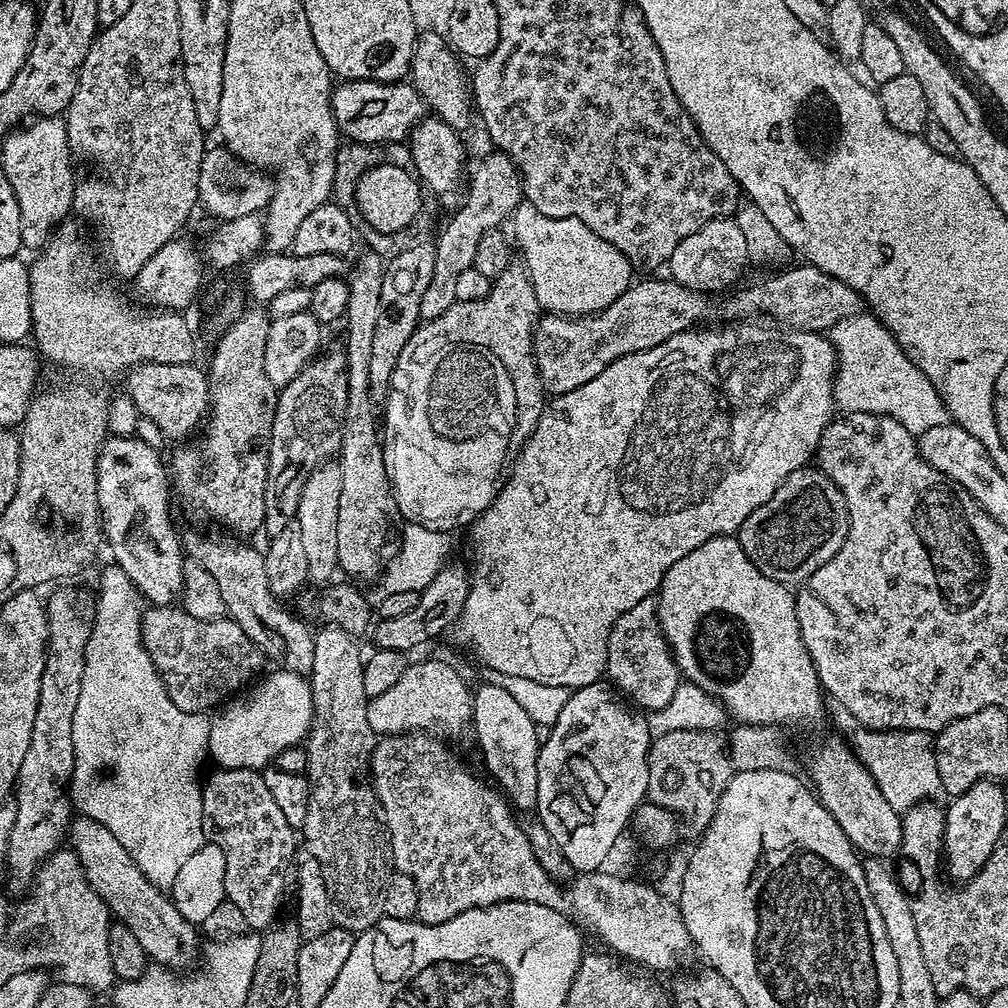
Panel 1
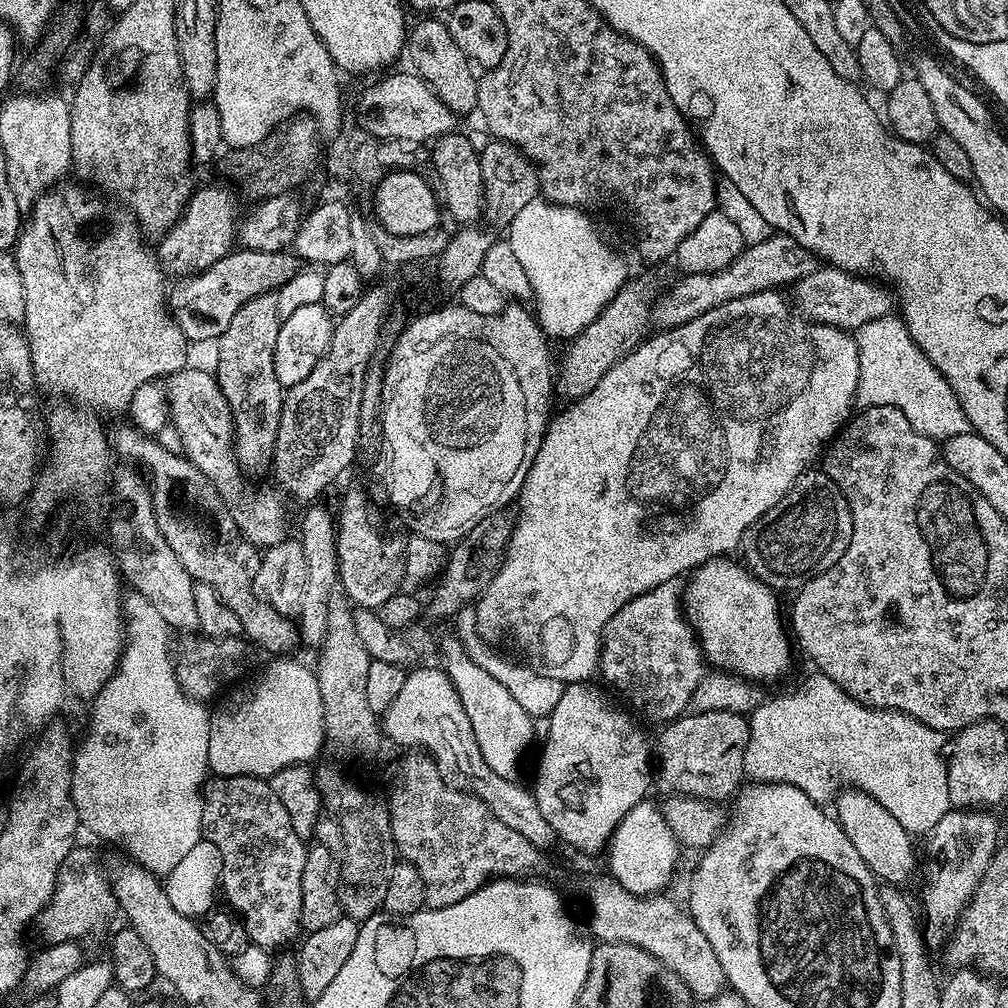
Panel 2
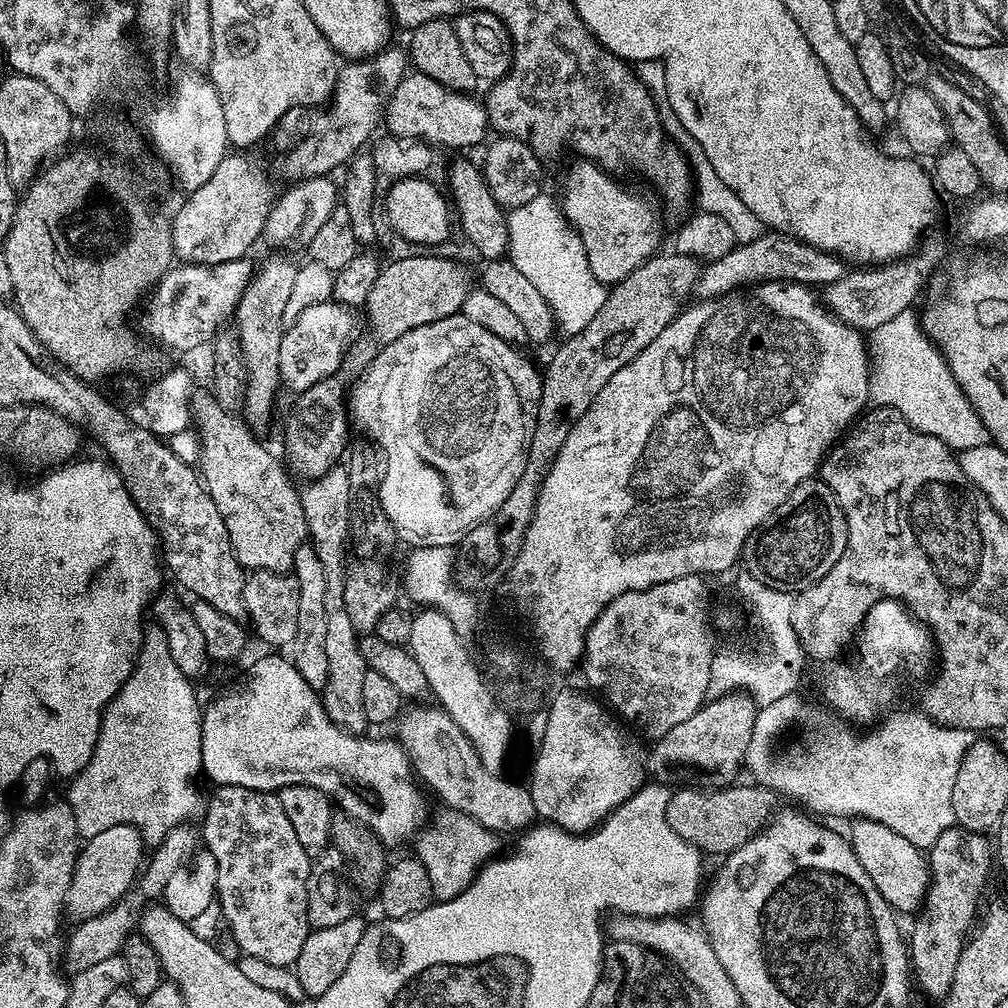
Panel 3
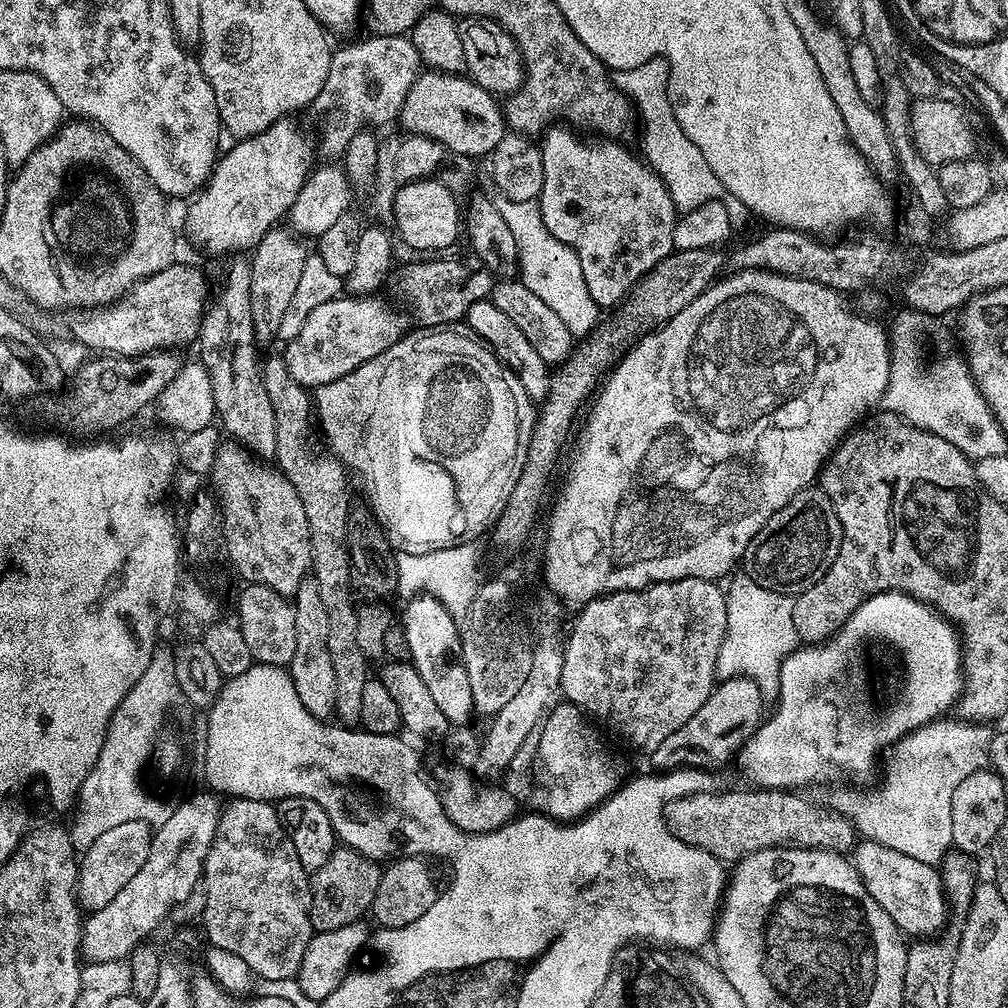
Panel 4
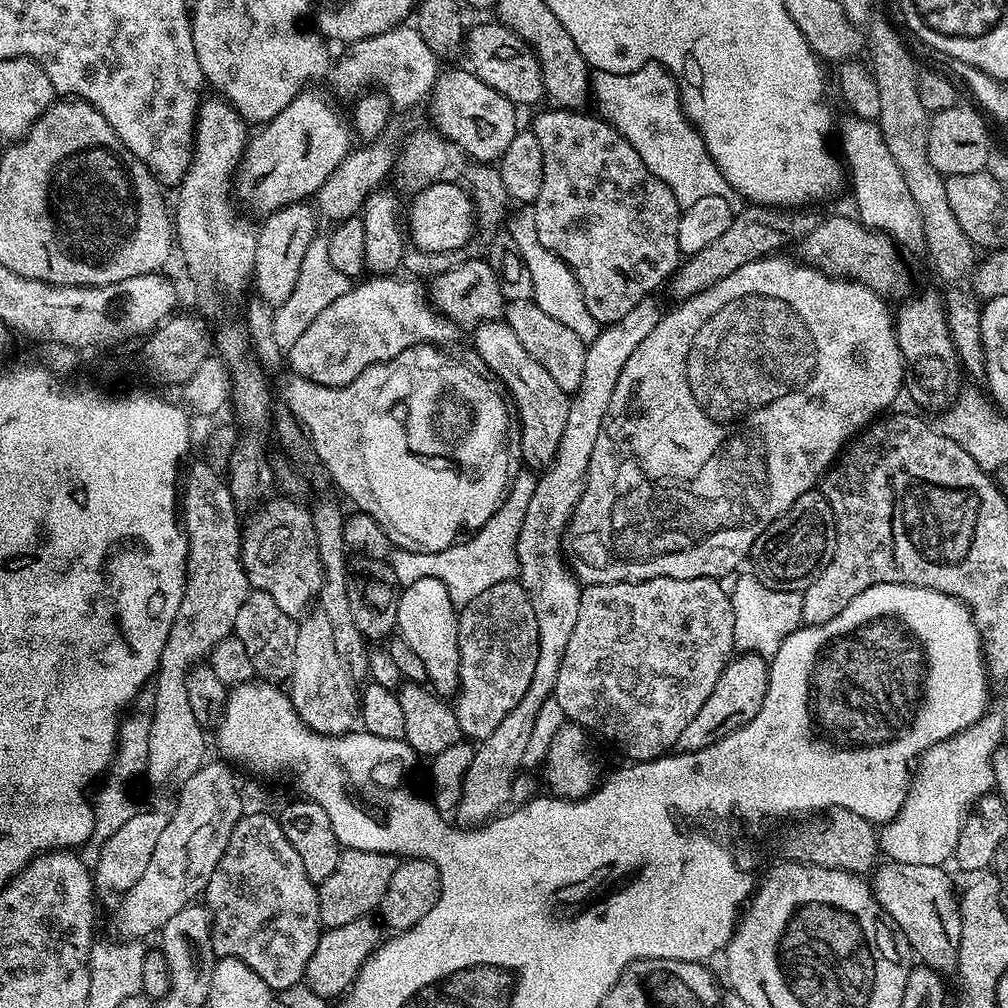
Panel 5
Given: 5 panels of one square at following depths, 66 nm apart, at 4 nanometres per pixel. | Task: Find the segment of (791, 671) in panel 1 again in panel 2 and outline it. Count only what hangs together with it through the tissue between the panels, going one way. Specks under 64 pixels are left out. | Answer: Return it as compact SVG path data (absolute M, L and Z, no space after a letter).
M732 558L708 560L691 573L690 579L692 581L685 583L682 588L682 611L705 661L713 669L732 673L749 682L776 679L791 662L793 648L786 631L785 617L784 620L780 617L777 593L753 576L743 563L735 564Z

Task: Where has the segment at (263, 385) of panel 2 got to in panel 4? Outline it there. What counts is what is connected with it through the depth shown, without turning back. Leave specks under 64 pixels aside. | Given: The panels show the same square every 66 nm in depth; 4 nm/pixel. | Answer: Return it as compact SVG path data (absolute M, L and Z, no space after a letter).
M291 227L271 228L259 242L250 256L250 310L257 341L264 342L275 337L282 326L282 314L294 299L294 290L302 278L302 266L306 266L309 249L304 249L305 241Z

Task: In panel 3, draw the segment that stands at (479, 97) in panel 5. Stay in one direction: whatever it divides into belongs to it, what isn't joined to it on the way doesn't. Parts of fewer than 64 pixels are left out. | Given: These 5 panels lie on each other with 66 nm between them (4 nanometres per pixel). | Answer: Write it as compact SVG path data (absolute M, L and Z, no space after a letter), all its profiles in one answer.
M412 70L394 90L382 120L386 128L388 124L387 131L393 137L421 140L432 146L441 144L444 148L472 148L475 144L483 145L490 133L488 109L484 107L483 99L476 98L467 92L456 92L442 86L434 78Z

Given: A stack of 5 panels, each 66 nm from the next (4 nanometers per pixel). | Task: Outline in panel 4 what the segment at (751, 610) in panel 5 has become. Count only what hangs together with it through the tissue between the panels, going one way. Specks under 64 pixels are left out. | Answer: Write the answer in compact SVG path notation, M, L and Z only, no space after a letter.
M746 570L735 571L729 582L730 586L727 585L725 593L726 634L715 662L717 679L749 676L755 680L765 701L775 701L780 695L782 662L800 644L797 628L794 626L796 599L791 593L772 591L762 586Z

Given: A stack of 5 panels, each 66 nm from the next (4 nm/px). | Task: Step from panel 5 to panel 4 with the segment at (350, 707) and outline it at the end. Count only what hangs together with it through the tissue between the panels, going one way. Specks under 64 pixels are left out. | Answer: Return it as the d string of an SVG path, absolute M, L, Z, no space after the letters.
M306 578L294 593L296 610L296 649L292 655L290 671L298 690L298 698L314 715L328 718L336 711L336 679L334 662L330 662L328 635L330 622L326 622L326 609L322 606L320 583L315 578Z

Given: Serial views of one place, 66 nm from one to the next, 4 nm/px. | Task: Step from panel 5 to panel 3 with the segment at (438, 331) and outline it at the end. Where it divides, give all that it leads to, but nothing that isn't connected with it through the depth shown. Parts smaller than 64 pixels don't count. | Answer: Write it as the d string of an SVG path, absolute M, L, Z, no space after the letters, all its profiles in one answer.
M329 302L310 306L310 310L302 310L298 318L292 324L287 325L282 338L282 350L280 351L280 377L285 385L290 384L295 393L302 393L310 386L314 386L319 380L327 376L335 375L345 363L346 353L353 343L352 331L356 328L356 320L353 313L342 304Z

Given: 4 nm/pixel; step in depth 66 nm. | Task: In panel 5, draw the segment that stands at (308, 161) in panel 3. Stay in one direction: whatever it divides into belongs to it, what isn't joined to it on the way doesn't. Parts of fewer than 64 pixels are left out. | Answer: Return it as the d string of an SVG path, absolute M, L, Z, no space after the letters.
M415 26L391 28L377 36L359 40L343 49L340 61L330 68L330 81L340 96L356 98L365 90L379 86L387 91L393 109L412 108L419 100L429 99L438 75L438 57L418 34Z

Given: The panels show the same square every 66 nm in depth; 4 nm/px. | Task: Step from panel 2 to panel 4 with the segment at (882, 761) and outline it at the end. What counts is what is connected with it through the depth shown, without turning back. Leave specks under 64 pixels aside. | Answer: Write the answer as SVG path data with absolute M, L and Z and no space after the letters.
M948 719L933 720L894 743L888 754L890 756L880 796L866 796L860 792L844 792L837 796L835 809L851 821L861 837L882 842L899 853L927 864L939 865L946 857L953 845L951 807L954 794L970 774L985 765L988 746L994 733L989 725L982 722Z

